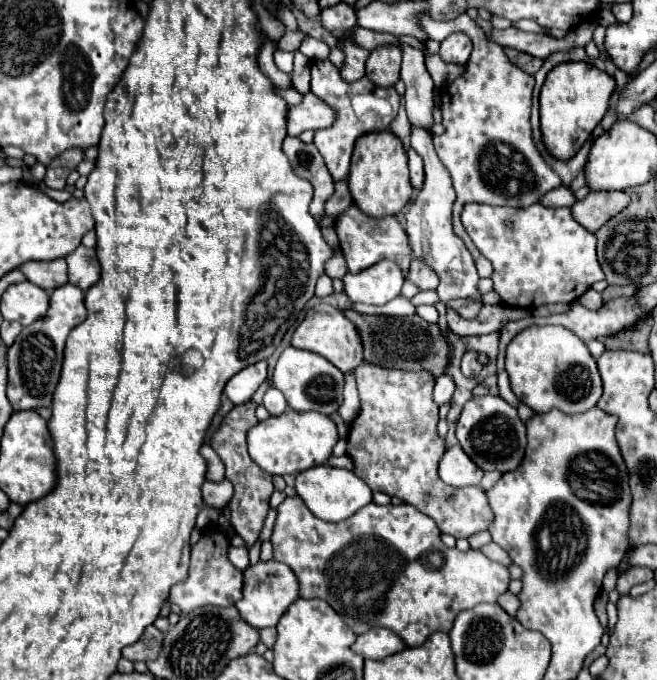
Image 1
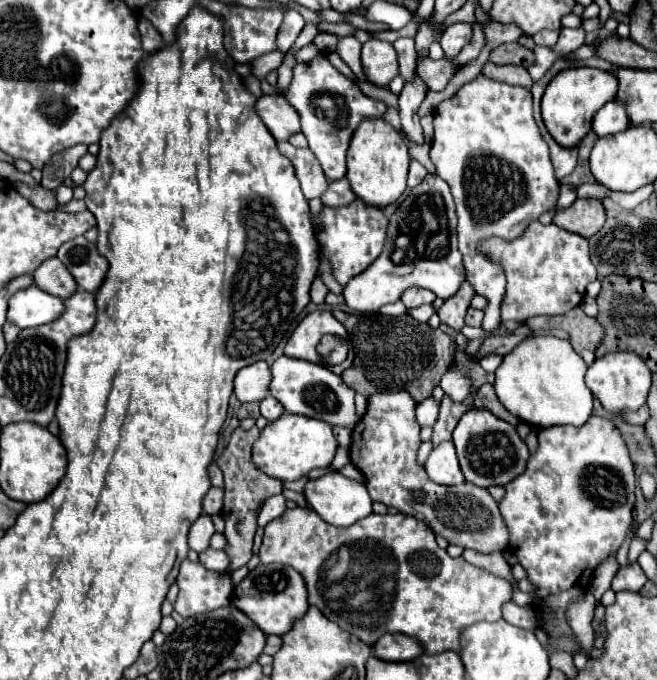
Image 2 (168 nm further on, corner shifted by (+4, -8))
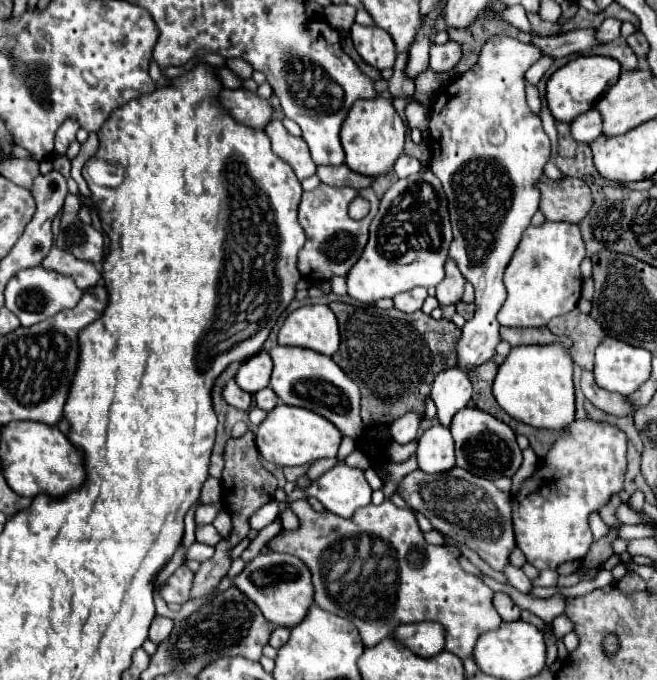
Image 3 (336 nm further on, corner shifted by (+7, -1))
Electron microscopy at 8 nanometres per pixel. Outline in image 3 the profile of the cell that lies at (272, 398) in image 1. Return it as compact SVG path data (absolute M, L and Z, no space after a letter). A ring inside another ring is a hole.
M262 388L260 392L254 394L254 400L256 400L256 406L266 410L266 412L270 412L272 408L278 406L278 396L274 394L272 388Z

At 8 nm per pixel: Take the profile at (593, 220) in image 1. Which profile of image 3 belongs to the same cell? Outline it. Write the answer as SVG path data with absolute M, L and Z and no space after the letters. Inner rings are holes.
M544 176L538 186L542 192L540 210L546 220L578 224L586 214L590 214L592 192L584 180L564 178L554 182Z

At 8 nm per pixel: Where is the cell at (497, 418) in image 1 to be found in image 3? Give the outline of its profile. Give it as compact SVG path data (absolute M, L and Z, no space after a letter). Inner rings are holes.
M464 408L452 418L450 426L452 438L456 442L456 466L468 470L474 476L496 480L502 476L512 478L522 464L522 450L516 444L516 434L508 428L508 424L492 418L492 414L482 412L478 408Z

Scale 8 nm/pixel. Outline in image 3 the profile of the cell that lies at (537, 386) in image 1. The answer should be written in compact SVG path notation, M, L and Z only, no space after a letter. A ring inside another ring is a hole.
M516 346L500 364L494 380L496 402L516 420L536 428L560 430L574 420L572 358L564 346Z

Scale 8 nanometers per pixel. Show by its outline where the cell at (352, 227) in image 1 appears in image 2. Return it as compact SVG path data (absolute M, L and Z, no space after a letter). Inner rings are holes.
M359 199L347 207L323 207L319 217L311 215L311 223L319 243L319 259L331 265L331 273L341 285L347 285L349 279L363 273L379 257L387 237L387 217L383 211Z

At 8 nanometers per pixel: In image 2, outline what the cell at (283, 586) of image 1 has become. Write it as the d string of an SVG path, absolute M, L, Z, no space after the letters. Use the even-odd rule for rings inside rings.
M259 563L253 571L249 571L249 575L235 587L233 603L269 635L285 635L291 629L291 625L297 619L301 619L309 609L303 575L299 575L289 565L281 563Z

